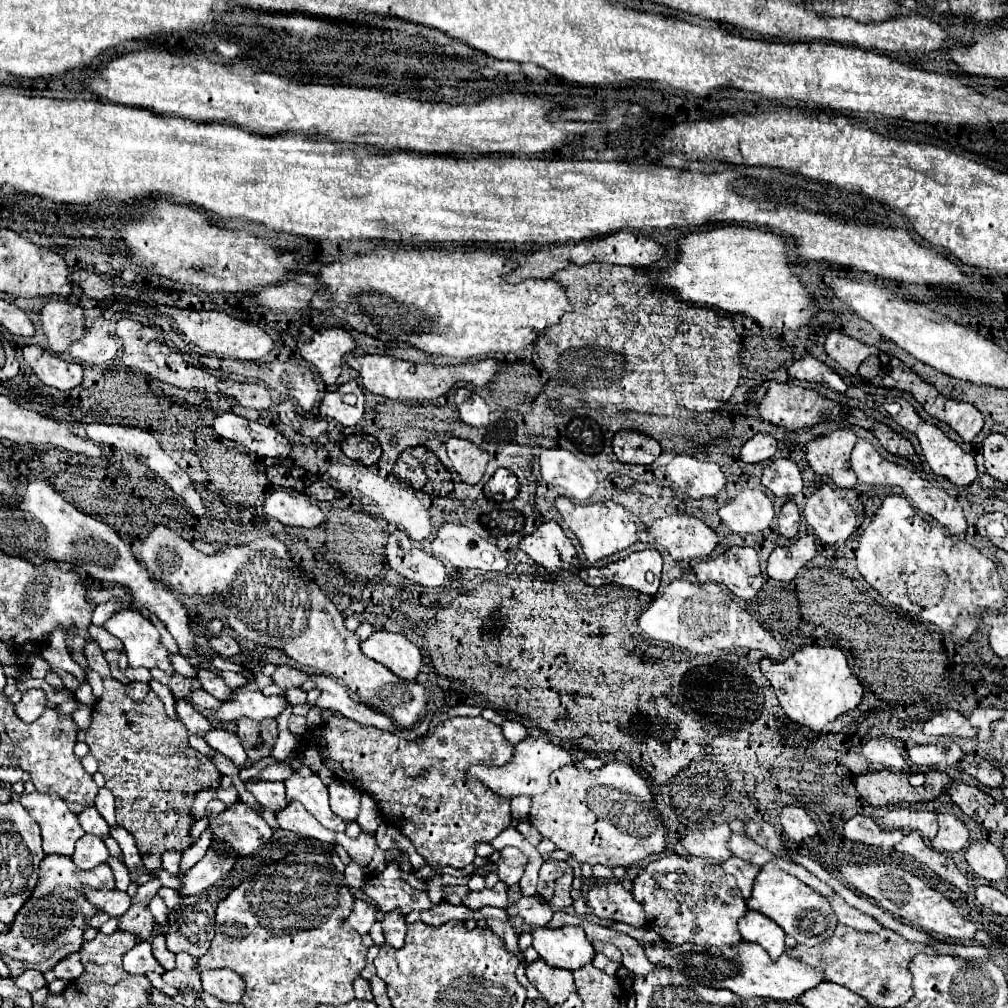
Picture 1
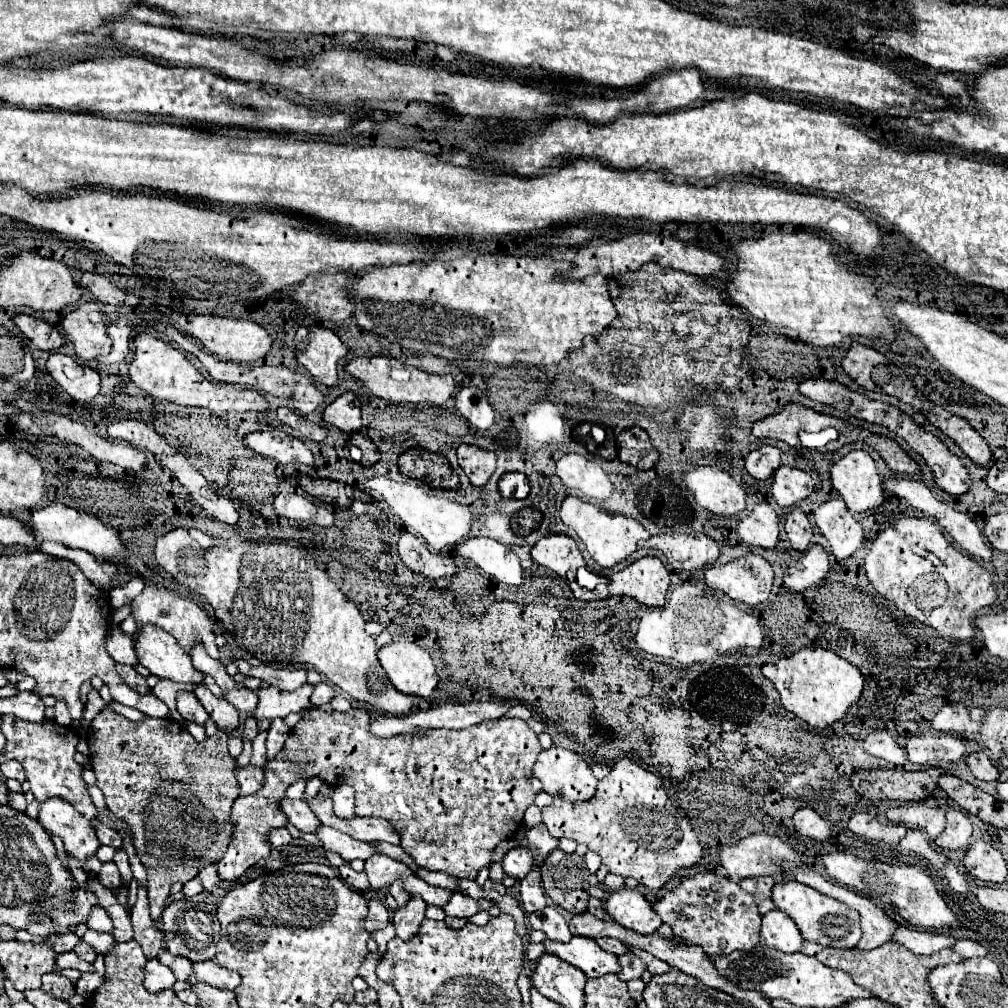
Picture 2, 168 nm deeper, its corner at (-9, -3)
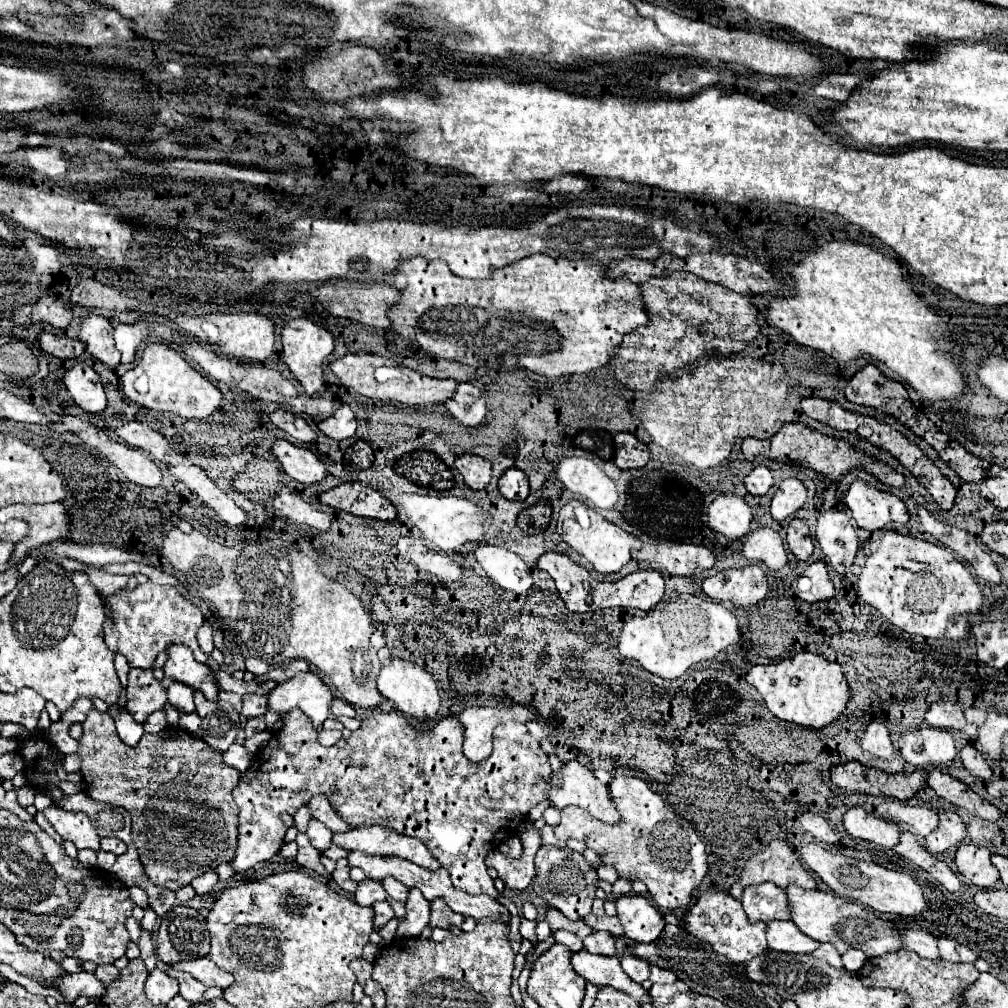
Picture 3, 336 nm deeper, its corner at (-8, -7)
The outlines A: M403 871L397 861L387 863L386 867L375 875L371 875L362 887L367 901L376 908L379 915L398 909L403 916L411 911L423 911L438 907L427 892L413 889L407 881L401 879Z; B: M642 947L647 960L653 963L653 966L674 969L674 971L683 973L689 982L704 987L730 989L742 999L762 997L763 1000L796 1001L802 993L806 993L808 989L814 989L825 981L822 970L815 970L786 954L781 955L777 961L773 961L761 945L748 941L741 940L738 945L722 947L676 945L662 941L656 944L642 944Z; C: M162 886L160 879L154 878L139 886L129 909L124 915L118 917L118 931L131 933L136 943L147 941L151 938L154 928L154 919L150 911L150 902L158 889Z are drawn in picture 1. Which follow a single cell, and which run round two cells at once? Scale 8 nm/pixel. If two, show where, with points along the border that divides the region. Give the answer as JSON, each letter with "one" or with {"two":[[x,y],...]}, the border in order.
{"A":"one","B":"one","C":"one"}

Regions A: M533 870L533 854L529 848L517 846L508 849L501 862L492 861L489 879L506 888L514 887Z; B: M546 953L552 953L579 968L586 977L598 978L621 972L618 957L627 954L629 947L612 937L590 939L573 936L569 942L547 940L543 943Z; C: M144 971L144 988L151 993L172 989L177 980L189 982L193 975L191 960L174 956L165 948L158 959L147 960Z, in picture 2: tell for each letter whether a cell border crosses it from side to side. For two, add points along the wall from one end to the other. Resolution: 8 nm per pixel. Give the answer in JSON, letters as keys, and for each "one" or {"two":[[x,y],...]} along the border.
{"A":{"two":[[501,862],[503,870],[508,875],[519,880]]},"B":{"two":[[595,939],[603,949],[619,956]]},"C":{"two":[[156,959],[165,965],[177,979]]}}

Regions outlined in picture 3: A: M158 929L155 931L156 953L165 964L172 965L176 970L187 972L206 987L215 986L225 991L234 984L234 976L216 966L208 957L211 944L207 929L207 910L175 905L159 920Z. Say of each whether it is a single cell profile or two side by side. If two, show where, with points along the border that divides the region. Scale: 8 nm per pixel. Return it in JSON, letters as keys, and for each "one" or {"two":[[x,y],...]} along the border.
{"A":{"two":[[207,957],[183,959],[171,964]]}}

